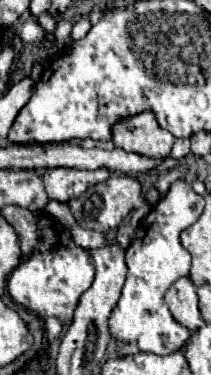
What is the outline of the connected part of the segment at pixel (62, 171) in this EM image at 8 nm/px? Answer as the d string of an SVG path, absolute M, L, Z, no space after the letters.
M51 168L43 175L45 190L51 200L68 202L83 194L89 186L105 182L111 176L107 168L77 170L77 168Z

